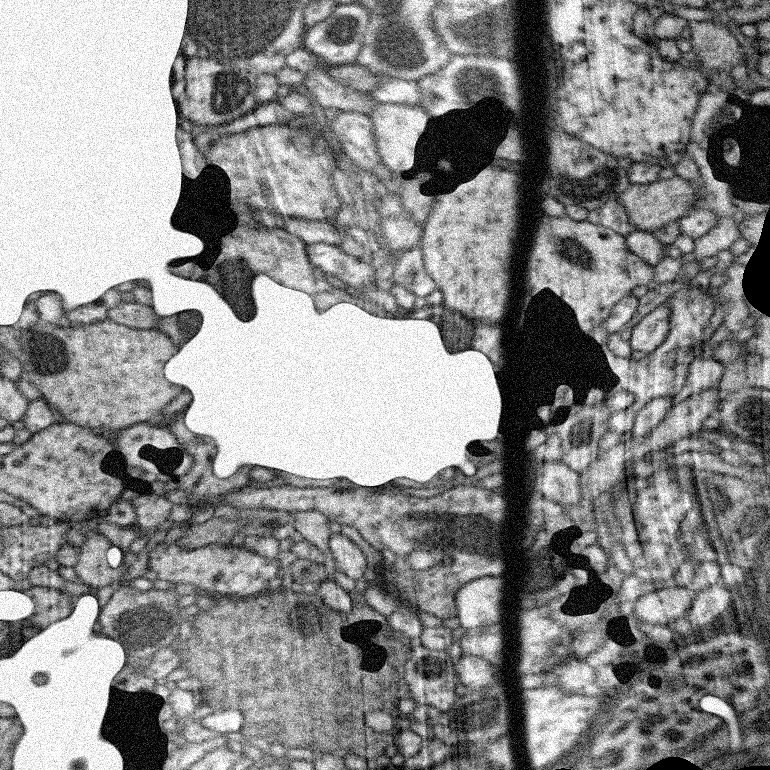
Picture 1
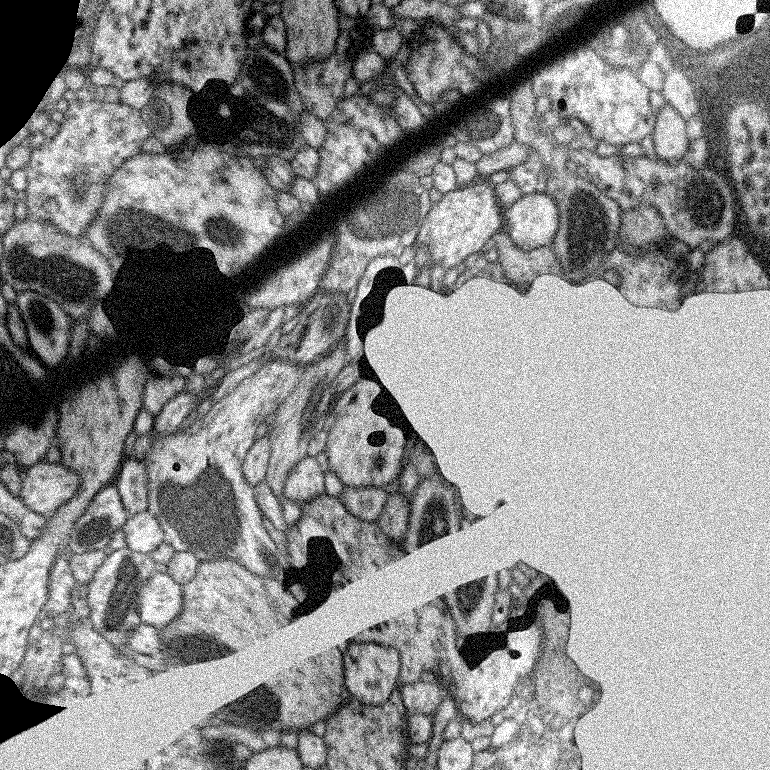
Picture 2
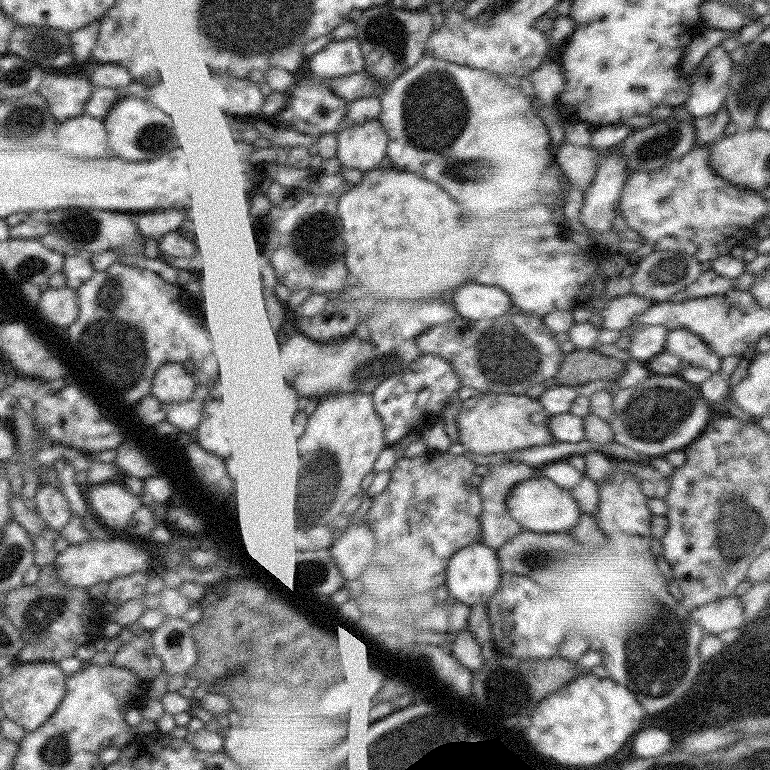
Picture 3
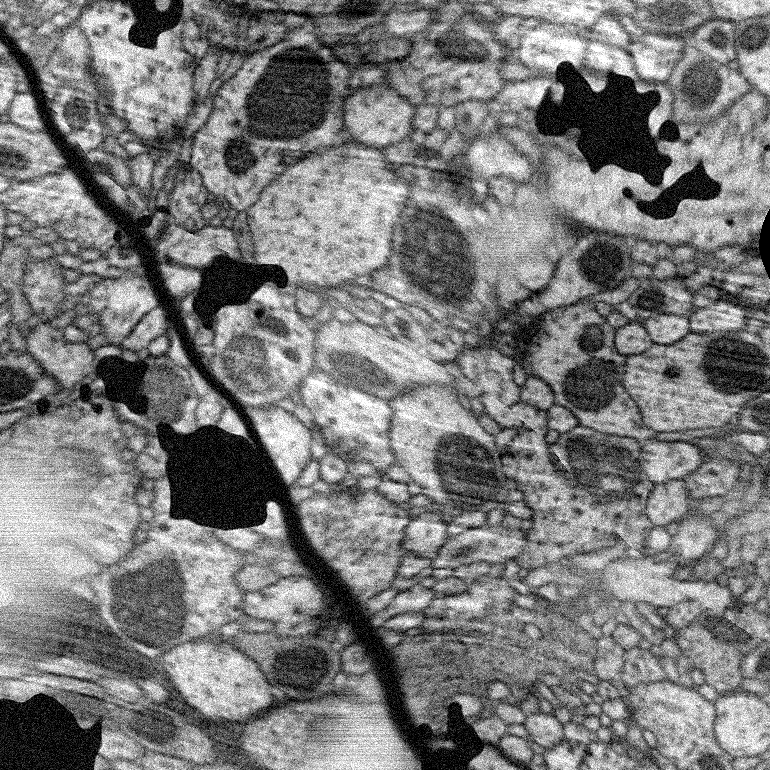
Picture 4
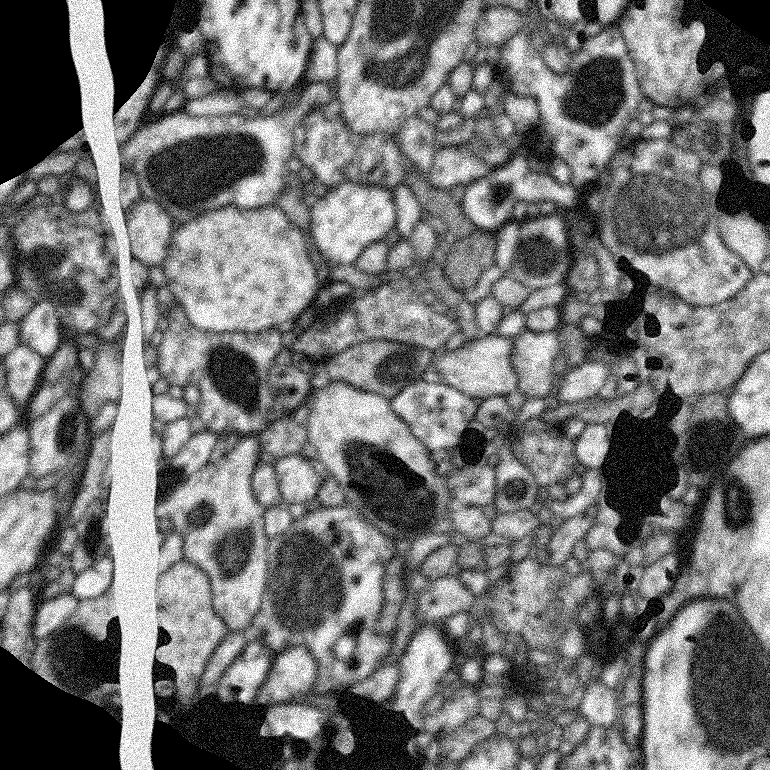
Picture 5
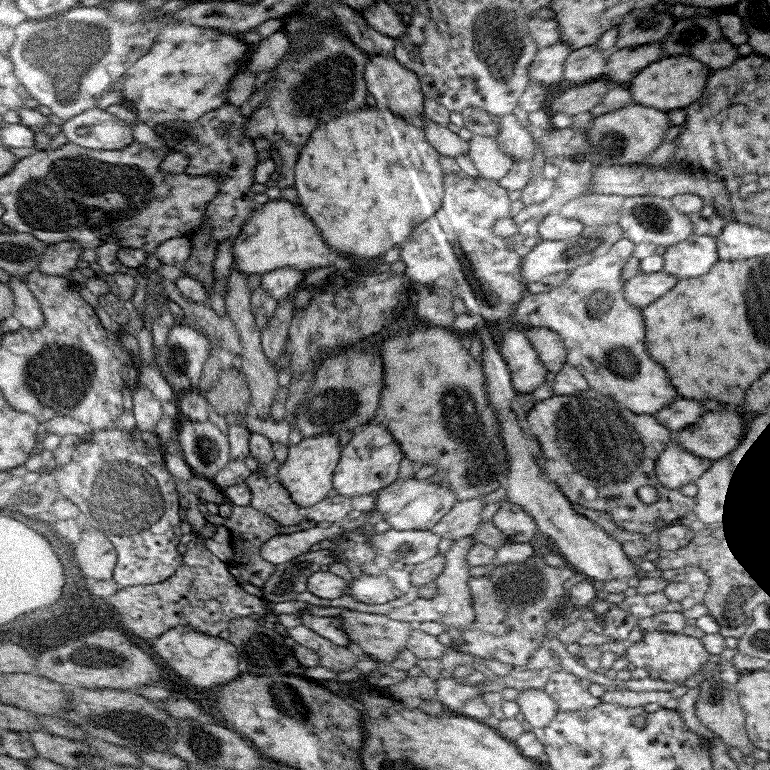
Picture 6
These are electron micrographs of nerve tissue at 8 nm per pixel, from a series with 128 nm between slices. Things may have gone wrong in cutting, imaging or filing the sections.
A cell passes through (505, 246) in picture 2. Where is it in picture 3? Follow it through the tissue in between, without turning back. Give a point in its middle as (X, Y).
(498, 526)

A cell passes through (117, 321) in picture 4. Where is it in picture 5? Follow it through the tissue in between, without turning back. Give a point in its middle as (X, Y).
(448, 168)

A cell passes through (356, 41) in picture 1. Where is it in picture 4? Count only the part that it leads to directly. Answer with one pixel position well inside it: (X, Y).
(407, 19)

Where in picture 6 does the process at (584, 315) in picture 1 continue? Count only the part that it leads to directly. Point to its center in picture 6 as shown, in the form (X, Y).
(276, 234)

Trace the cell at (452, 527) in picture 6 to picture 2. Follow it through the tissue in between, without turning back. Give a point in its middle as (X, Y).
(468, 595)

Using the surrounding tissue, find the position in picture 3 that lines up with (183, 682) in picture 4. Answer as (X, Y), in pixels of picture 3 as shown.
(620, 727)

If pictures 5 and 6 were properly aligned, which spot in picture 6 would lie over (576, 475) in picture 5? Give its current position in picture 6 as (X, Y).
(357, 589)

